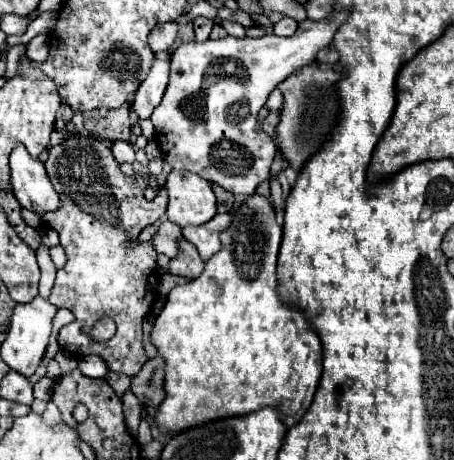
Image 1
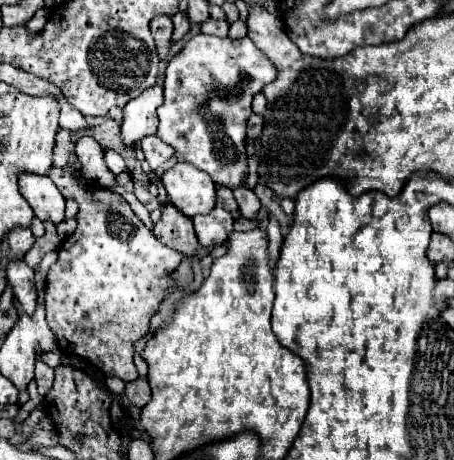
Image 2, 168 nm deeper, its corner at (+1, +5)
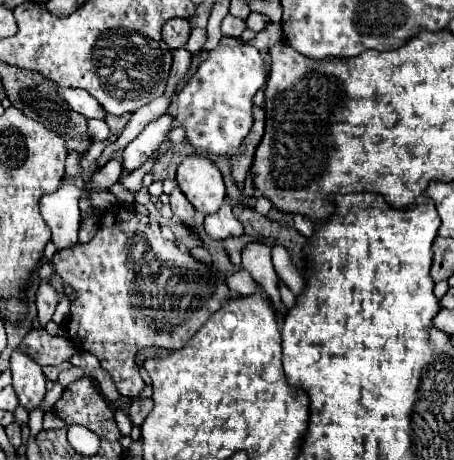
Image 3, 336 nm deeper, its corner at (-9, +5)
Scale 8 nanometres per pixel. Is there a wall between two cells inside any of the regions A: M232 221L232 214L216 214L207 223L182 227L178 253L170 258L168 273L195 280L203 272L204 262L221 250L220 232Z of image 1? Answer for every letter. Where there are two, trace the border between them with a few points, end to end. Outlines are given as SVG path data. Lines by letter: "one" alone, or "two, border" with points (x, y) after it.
A: two, border (182, 238), (184, 237), (194, 247), (203, 262)

